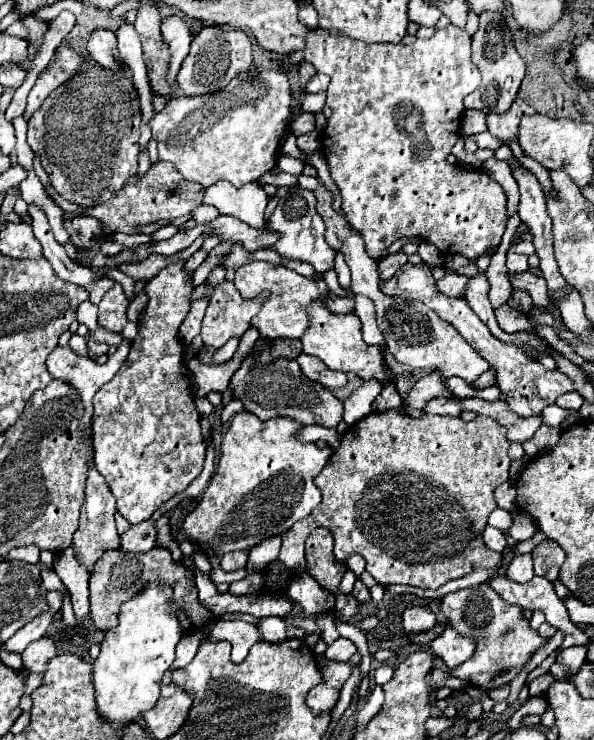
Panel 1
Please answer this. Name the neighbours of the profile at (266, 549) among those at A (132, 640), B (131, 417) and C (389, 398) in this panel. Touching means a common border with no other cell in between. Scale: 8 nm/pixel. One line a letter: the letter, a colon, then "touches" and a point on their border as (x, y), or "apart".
A: apart
B: apart
C: apart

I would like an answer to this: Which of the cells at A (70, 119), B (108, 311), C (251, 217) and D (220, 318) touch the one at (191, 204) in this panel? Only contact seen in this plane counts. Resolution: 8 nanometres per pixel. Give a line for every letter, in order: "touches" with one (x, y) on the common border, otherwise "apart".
A: touches (113, 195)
B: apart
C: touches (203, 195)
D: apart

